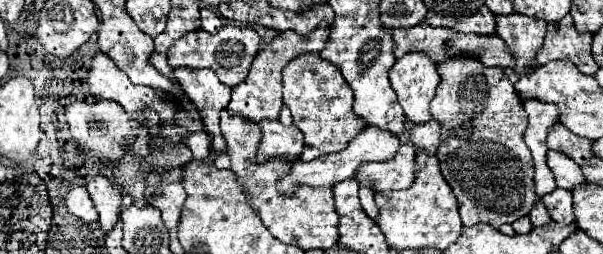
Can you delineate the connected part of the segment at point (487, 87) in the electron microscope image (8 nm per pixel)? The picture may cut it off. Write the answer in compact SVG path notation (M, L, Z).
M450 55L446 61L438 63L438 73L440 83L430 103L432 117L442 123L442 143L436 155L440 159L440 171L458 199L458 213L462 223L466 227L488 223L494 229L500 229L504 223L514 223L516 219L526 217L528 211L532 211L536 205L538 195L534 191L532 155L524 143L528 117L512 81L502 71L502 67L484 67L480 59L464 55Z

